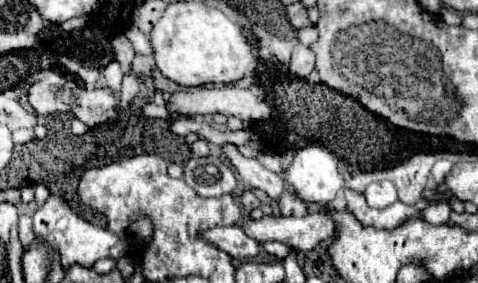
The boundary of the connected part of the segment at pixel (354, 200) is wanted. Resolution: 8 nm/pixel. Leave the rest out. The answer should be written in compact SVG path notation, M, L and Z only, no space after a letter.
M345 192L347 198L347 208L353 212L353 216L363 224L363 226L373 226L373 228L381 228L381 230L393 230L399 228L401 224L405 224L411 218L419 218L421 212L427 208L427 200L419 200L417 204L409 206L403 202L395 202L389 208L383 210L375 210L369 208L363 194L359 192Z

